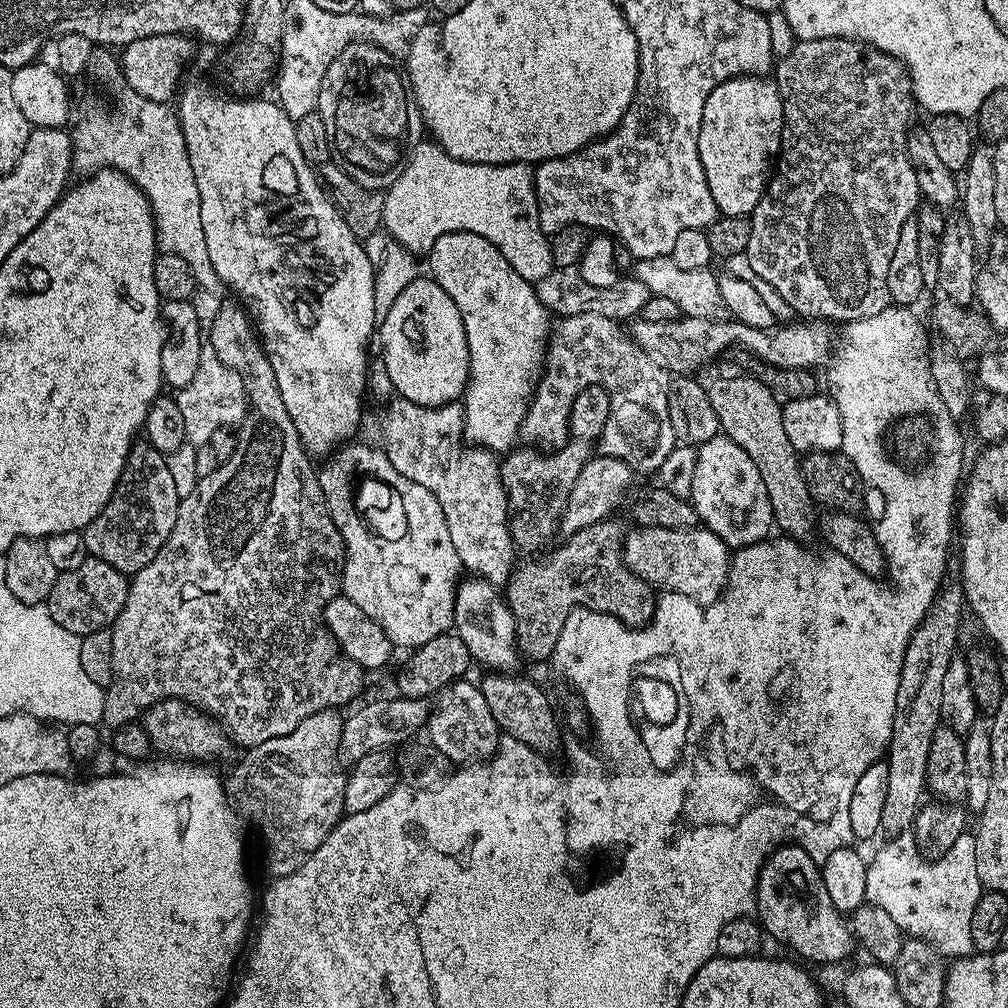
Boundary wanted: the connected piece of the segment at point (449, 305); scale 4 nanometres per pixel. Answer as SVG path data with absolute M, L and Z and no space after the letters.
M418 278L398 294L394 306L378 324L378 340L384 347L384 368L388 371L388 380L396 387L395 395L401 400L409 400L427 408L440 408L443 404L459 401L468 386L468 347L466 346L466 330L462 326L462 314L458 314L458 306L454 306L454 298L438 286L431 278Z

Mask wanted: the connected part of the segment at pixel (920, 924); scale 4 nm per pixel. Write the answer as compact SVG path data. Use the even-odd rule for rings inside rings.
M911 831L895 833L888 840L867 863L865 899L885 910L905 935L933 944L942 956L973 955L970 918L982 894L975 835L960 836L950 850L932 859L921 854Z

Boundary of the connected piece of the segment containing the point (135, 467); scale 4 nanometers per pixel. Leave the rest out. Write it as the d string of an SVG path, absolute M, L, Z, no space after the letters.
M133 443L114 494L98 518L94 518L82 529L88 555L112 564L114 570L125 574L142 570L142 566L156 557L166 538L170 538L178 518L181 499L178 490L174 490L174 477L170 474L167 455L159 452L153 444Z

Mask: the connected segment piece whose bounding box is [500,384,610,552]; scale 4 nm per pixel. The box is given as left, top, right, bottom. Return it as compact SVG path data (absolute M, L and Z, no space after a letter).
M599 384L577 391L572 400L572 413L568 419L568 439L547 456L547 451L532 446L520 446L503 457L500 475L504 478L504 489L508 495L508 529L512 543L517 549L532 552L540 548L552 532L557 531L564 504L574 486L574 478L582 470L585 460L593 455L606 418L610 414L610 398Z

